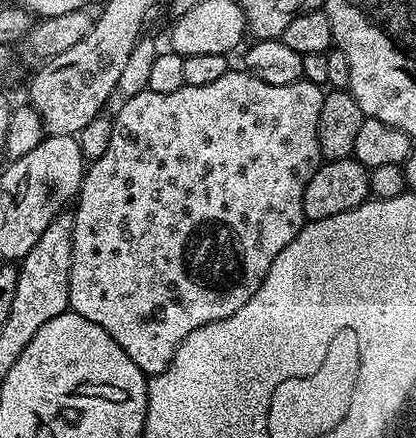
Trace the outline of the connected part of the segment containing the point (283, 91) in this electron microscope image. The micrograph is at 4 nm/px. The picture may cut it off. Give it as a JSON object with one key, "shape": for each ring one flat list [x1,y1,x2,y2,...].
{"shape":[[233,68,230,69,229,73,219,76,219,80,214,80,211,84,203,84,199,88,185,85,183,88,179,88,179,92,167,92,166,94,151,92,147,89,134,98,124,99,120,103,122,106,118,108,117,115,113,118,113,127,109,130,109,143,106,144,105,151,94,162,92,159,88,163,85,179,81,182,81,192,75,199,77,210,75,209,73,214,73,255,71,256,71,280,69,281,69,310,91,320,91,324,99,324,99,328,103,328,103,332,107,332,111,336,111,340,115,340,115,344,119,344,119,348,123,348,123,352,127,352,127,356,131,356,132,362,146,376,163,372,167,368,167,364,171,364,179,344,183,344,183,340,187,340,187,336,191,336,191,332,195,332,195,328,203,328,203,324,211,324,215,320,227,320,227,316,235,316,235,312,239,312,239,308,243,308,243,304,247,304,247,300,251,300,251,296,255,296,259,284,263,284,271,264,275,264,275,256,279,256,279,252,283,252,283,248,287,248,287,244,291,244,291,240,295,240,295,236,307,221,303,212,303,192,307,188,311,176,323,161,317,129,319,128,319,108,323,108,325,96,326,91,322,87,304,80,295,84,263,84,263,80,255,80,255,76,245,73,240,68]]}

